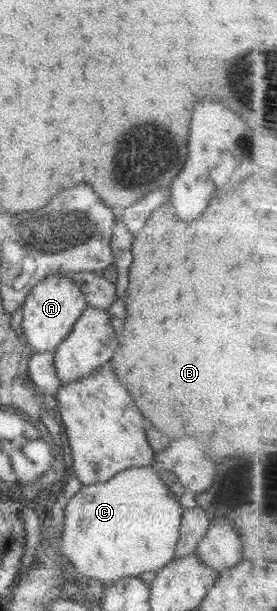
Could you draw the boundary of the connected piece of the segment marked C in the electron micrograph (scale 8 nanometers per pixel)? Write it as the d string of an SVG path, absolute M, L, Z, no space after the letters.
M152 466L127 468L107 481L83 485L65 507L60 552L79 575L99 579L104 586L143 572L159 571L175 559L181 519L186 510L178 498Z

